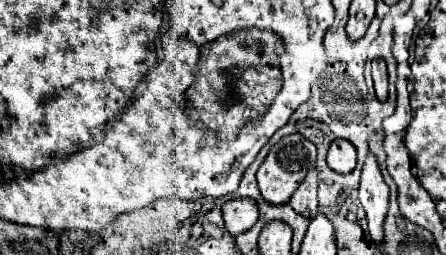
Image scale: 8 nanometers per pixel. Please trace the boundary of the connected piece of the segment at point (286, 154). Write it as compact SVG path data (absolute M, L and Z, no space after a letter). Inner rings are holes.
M301 134L283 136L269 150L265 162L259 166L259 172L257 172L257 182L263 198L269 200L271 204L285 204L291 198L291 194L297 190L297 186L303 182L305 174L315 166L315 160L317 160L317 148L311 140L307 140Z

